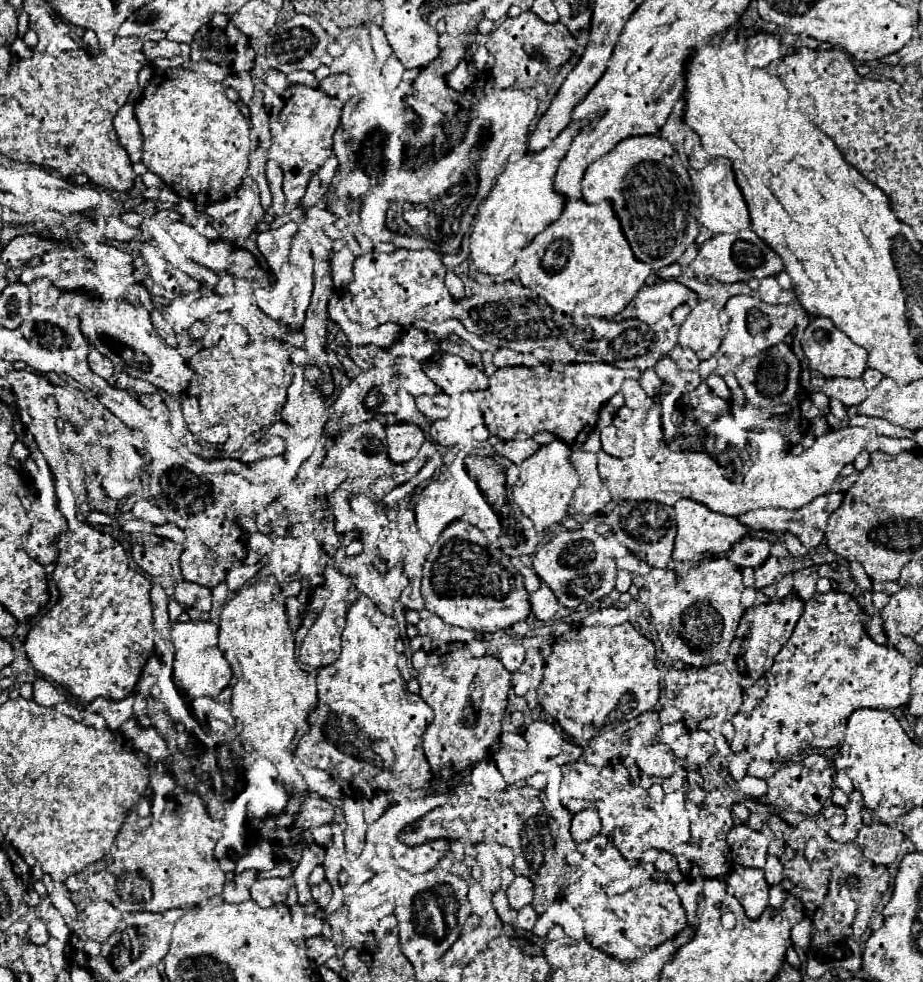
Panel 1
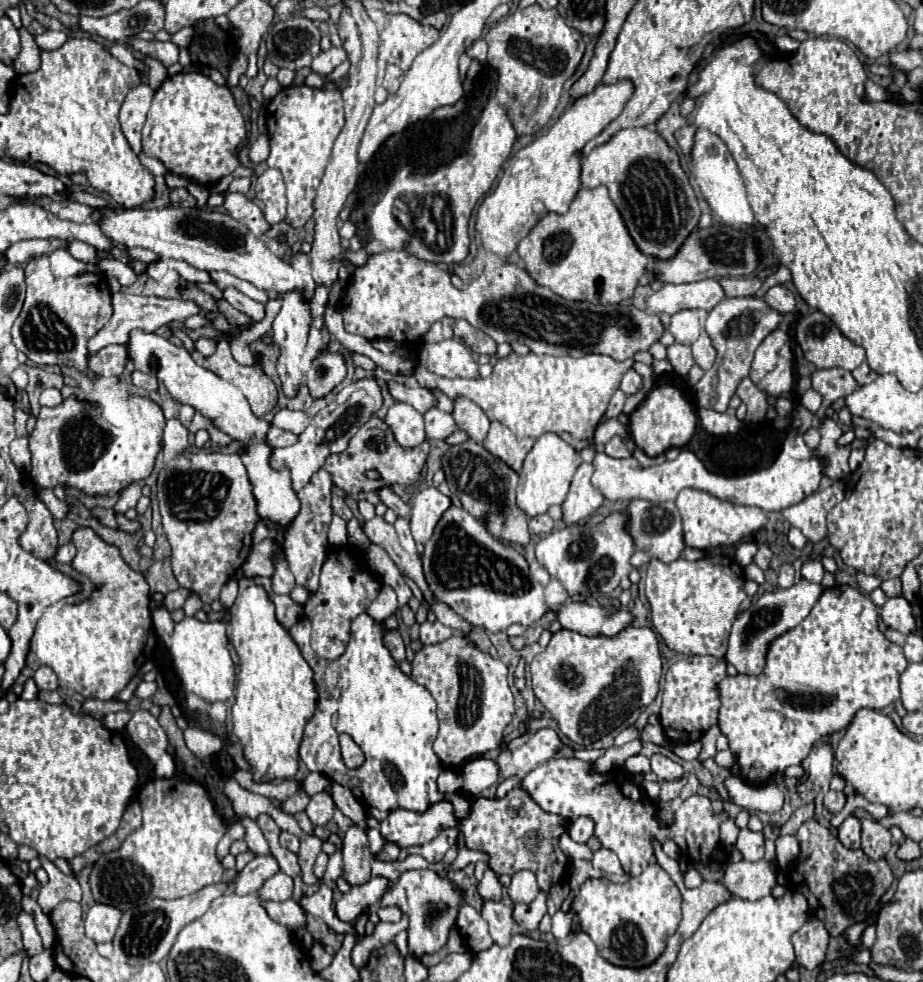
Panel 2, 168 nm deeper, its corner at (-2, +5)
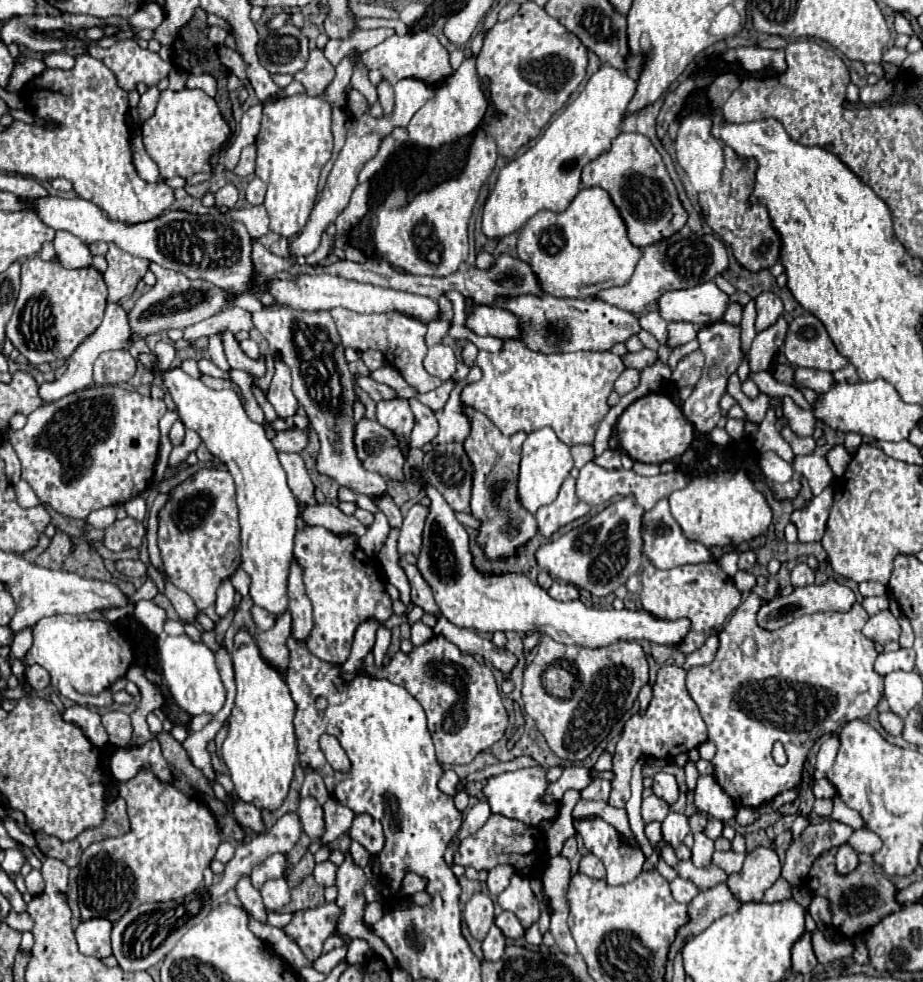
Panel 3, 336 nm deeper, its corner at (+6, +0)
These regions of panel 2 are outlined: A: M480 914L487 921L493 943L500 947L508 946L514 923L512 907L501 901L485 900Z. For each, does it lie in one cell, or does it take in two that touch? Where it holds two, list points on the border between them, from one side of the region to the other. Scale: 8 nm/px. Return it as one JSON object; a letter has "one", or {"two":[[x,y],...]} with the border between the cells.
{"A":"one"}

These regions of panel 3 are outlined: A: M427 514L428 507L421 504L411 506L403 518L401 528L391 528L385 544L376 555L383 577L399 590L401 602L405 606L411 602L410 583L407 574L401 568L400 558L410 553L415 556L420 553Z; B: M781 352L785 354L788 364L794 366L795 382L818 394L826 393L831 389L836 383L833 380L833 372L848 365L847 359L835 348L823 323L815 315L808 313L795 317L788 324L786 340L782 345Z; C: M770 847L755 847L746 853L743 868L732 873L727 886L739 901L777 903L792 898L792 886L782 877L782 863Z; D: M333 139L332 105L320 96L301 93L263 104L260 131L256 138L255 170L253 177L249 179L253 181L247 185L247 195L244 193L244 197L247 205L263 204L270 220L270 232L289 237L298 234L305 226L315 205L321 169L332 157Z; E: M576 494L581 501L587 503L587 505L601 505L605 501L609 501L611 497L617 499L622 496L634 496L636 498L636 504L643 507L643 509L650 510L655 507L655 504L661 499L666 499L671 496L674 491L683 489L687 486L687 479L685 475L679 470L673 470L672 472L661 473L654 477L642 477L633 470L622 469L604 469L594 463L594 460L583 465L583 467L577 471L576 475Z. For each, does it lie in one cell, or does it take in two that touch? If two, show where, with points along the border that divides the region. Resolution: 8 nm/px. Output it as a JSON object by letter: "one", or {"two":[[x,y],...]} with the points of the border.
{"A":{"two":[[400,528],[396,539],[396,550],[400,557]]},"B":{"two":[[794,368],[797,366],[818,368],[828,370],[832,374]]},"C":{"two":[[781,875],[763,893],[759,899],[760,901]]},"D":{"two":[[253,176],[258,176],[266,185],[263,203]]},"E":"one"}

